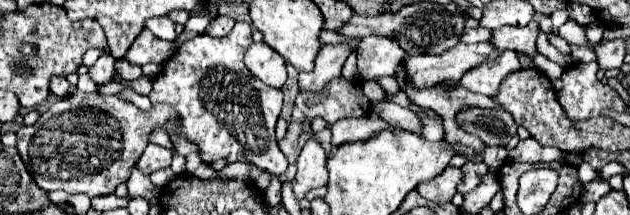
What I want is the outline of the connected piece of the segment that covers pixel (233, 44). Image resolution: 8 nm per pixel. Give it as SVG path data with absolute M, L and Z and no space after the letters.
M237 22L231 34L223 38L199 34L187 40L157 74L149 100L175 108L179 114L179 136L195 142L205 162L219 158L229 158L231 162L247 160L267 172L281 174L289 164L275 140L283 92L263 84L247 70L243 56L251 44L253 30L247 22Z

